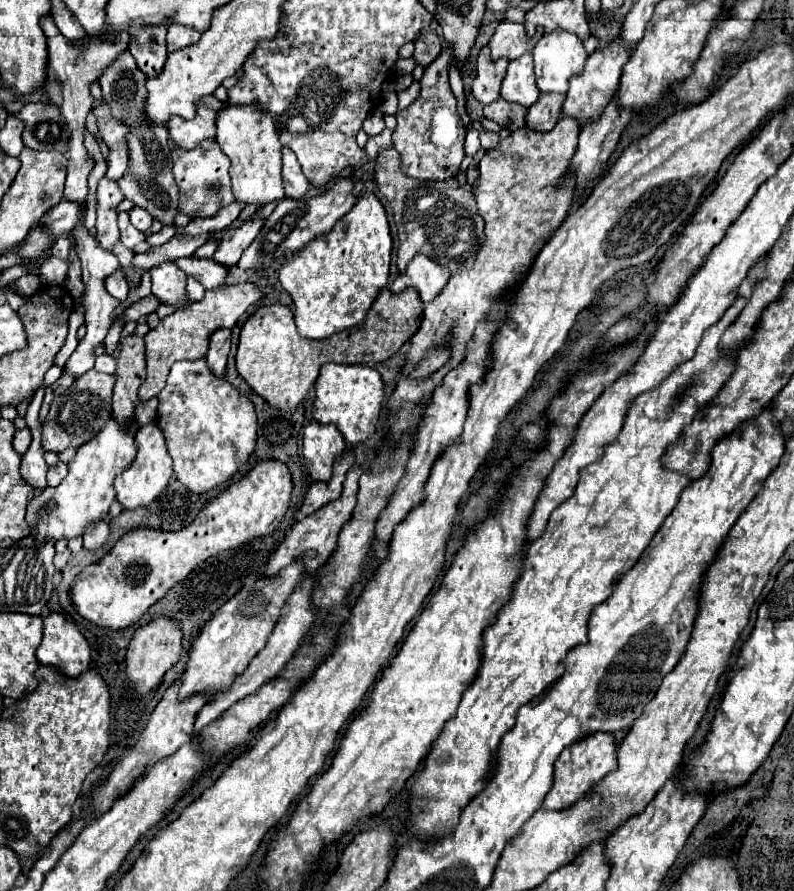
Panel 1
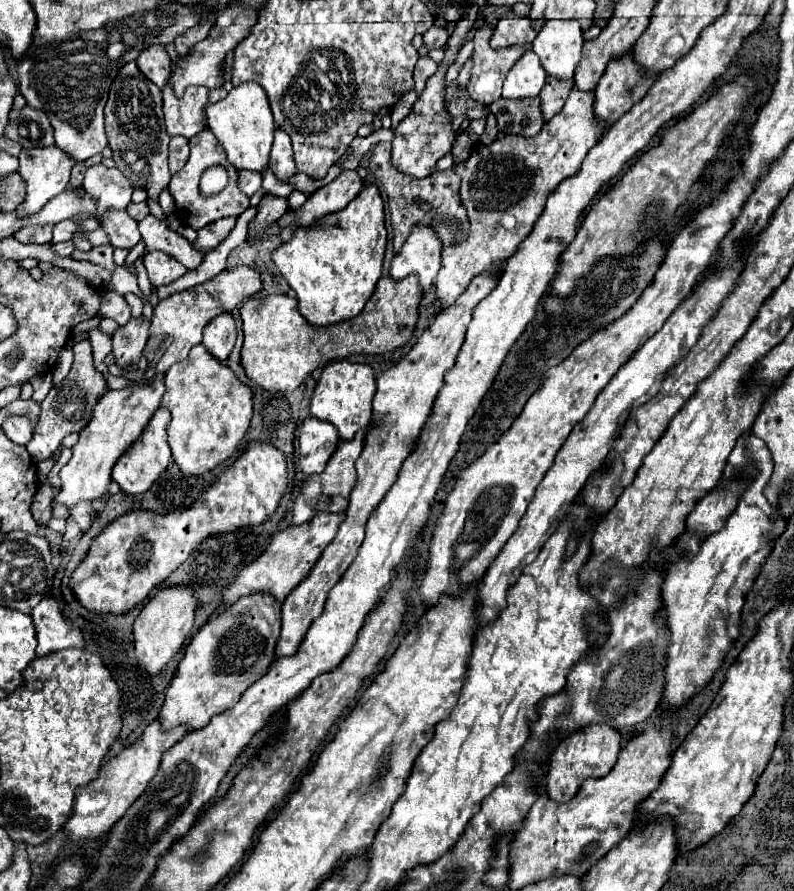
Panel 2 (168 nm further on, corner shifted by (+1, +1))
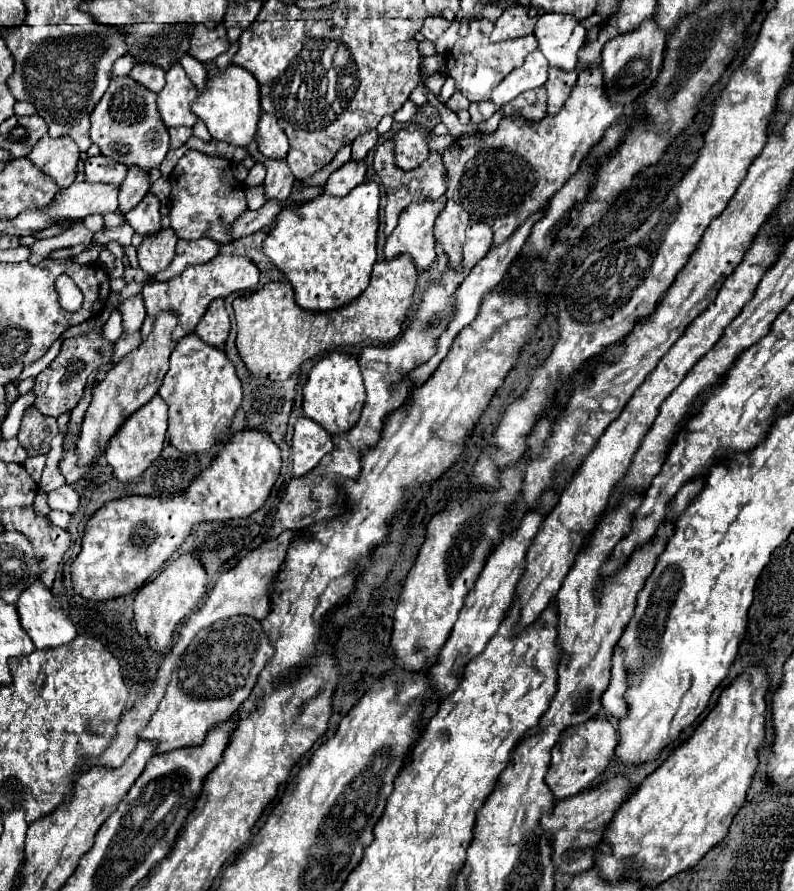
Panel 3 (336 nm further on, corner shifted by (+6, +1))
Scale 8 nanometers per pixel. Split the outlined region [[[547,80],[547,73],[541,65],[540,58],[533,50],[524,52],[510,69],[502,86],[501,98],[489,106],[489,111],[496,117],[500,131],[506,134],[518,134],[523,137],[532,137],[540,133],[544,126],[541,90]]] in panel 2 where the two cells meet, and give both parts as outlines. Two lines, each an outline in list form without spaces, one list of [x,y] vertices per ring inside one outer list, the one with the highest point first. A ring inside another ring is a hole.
[[[533,50],[524,52],[510,69],[502,86],[501,98],[523,99],[541,94],[547,80],[547,73],[540,58]]]
[[[541,96],[523,99],[503,99],[493,102],[489,111],[496,117],[500,131],[532,137],[544,126]]]

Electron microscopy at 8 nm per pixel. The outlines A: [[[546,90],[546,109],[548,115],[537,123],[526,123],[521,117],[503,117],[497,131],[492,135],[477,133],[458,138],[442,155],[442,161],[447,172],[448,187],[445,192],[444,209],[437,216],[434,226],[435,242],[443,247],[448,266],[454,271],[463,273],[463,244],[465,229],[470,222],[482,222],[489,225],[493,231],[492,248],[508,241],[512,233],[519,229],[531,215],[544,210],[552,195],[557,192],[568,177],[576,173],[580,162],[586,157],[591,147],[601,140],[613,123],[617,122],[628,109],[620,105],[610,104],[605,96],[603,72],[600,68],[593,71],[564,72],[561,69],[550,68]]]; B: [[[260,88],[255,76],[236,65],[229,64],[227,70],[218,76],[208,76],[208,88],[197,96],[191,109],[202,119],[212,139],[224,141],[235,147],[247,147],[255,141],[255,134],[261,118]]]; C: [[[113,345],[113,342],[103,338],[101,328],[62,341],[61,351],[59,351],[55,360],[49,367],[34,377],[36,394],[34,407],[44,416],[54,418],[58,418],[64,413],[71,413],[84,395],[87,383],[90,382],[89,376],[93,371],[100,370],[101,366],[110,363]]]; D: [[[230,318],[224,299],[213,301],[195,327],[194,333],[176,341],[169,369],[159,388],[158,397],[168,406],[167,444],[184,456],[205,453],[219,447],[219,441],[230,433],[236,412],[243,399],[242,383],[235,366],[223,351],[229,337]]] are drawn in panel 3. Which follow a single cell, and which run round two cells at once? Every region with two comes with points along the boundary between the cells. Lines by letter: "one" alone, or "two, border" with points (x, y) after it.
A: two, border (578, 72), (576, 80), (569, 89), (569, 94), (562, 106), (554, 114), (548, 114)
B: one
C: one
D: two, border (194, 334), (208, 343), (222, 350)

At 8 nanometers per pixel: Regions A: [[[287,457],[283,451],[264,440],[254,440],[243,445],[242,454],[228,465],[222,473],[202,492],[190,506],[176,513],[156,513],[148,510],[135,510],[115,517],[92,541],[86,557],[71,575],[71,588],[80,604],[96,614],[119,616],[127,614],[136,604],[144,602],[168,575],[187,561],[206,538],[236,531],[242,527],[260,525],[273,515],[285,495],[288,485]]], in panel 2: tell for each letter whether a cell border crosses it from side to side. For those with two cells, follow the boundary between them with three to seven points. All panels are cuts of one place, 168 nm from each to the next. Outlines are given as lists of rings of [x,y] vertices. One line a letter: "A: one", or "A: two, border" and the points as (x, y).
A: one

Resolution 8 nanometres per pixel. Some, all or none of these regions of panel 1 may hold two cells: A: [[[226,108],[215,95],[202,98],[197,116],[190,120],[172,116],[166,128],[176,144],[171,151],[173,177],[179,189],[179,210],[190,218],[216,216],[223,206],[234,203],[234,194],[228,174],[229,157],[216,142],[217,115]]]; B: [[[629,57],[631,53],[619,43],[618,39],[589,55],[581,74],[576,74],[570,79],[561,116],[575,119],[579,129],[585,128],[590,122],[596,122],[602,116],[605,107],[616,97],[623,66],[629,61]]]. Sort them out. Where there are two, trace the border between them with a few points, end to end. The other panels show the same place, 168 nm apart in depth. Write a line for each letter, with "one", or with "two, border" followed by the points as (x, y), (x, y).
A: two, border (215, 139), (206, 139), (193, 149), (185, 149), (179, 145), (176, 146)
B: one

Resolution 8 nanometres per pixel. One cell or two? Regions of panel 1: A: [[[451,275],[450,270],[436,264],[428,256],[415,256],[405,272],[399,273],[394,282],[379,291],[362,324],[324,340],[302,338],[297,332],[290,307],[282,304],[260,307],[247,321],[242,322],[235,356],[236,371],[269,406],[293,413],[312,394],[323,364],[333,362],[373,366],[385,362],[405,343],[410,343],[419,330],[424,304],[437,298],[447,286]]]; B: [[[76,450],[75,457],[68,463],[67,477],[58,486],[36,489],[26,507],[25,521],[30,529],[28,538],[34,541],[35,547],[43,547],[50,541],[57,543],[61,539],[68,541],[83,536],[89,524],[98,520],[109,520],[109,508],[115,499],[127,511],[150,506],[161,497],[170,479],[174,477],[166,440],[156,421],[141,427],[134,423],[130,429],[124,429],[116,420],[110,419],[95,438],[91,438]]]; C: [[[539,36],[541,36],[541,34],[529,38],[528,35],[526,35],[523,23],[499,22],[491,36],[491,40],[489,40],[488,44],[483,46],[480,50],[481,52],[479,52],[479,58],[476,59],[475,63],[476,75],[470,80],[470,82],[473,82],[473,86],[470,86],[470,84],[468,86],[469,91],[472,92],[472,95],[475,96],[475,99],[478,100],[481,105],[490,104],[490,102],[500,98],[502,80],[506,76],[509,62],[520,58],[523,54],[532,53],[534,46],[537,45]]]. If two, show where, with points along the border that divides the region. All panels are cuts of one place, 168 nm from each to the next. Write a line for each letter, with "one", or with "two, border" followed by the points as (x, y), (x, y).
A: two, border (387, 288), (392, 292), (398, 292), (411, 286), (416, 290), (424, 303)
B: two, border (140, 427), (133, 436), (135, 455), (130, 464), (113, 481), (116, 498)
C: two, border (486, 45), (491, 58), (497, 59), (504, 56), (510, 60)

